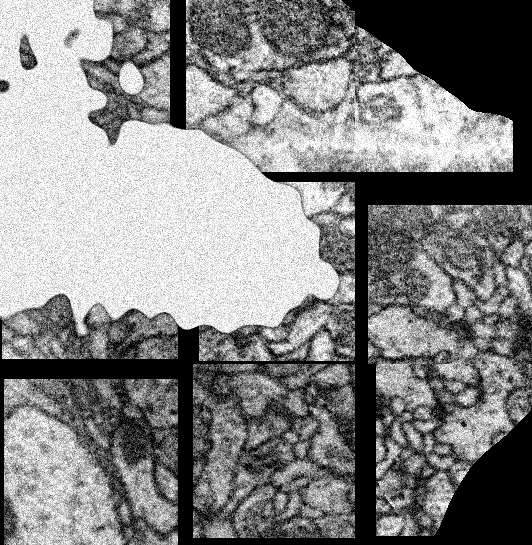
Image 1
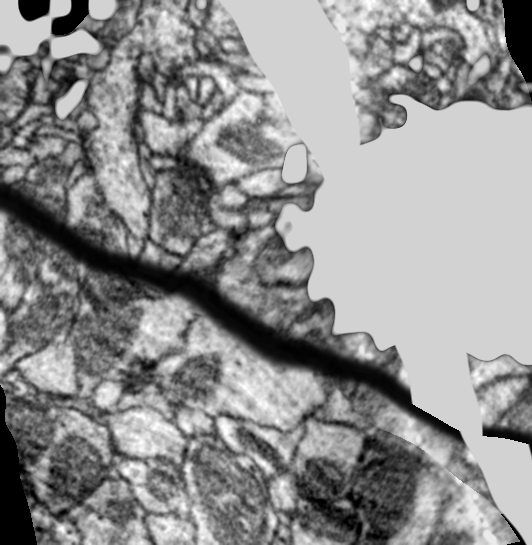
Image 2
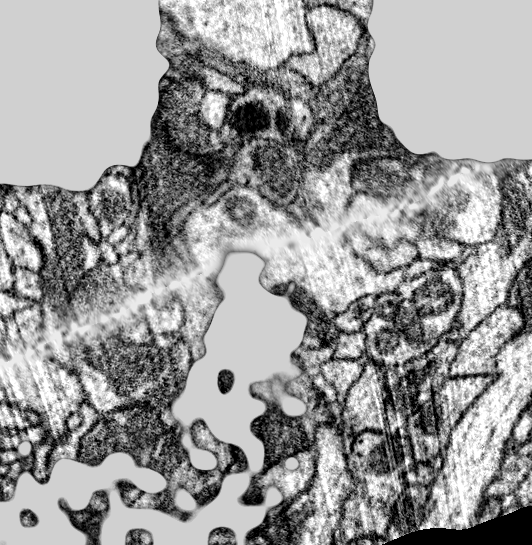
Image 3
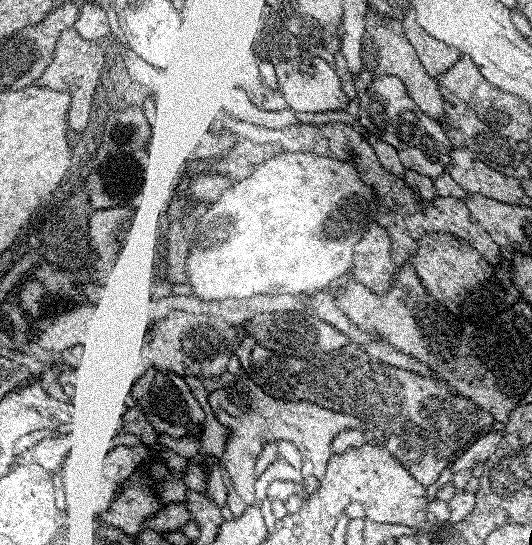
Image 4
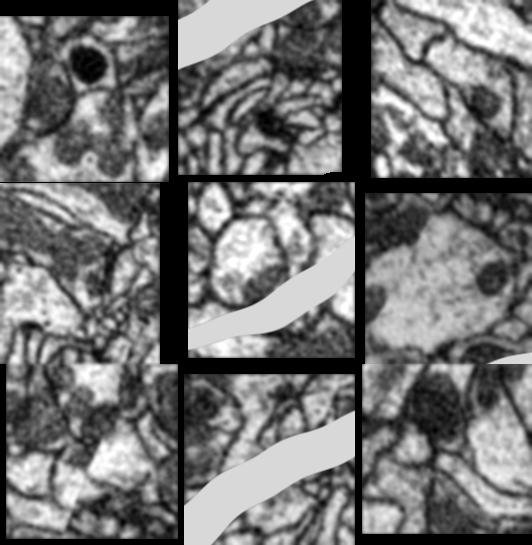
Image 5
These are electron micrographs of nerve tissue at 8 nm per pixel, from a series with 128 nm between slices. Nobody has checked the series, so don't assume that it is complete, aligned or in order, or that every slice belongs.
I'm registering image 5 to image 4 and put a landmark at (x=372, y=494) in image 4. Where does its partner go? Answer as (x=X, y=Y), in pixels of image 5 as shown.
(x=48, y=312)

